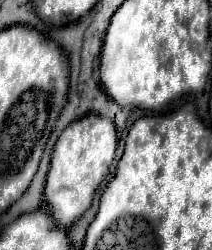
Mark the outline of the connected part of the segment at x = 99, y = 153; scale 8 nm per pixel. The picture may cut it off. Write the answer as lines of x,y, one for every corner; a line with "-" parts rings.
86,115
70,123
58,137
52,153
50,171
46,177
44,199
54,215
54,225
66,229
74,225
92,205
94,193
104,177
110,173
110,165
116,155
116,129
114,123
100,115

